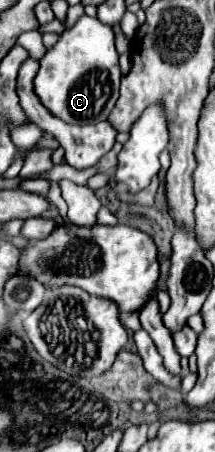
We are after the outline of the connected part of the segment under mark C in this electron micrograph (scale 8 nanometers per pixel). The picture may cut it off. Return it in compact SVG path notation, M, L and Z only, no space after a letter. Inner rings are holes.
M82 16L70 30L60 34L54 48L40 60L34 92L40 102L68 124L94 124L108 118L120 96L120 66L114 46L114 30L98 18Z

